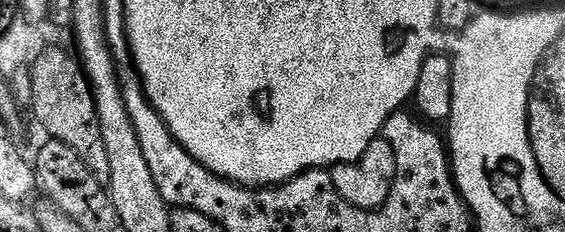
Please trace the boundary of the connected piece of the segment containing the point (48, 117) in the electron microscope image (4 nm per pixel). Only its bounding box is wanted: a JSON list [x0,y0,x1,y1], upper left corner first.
[30,47,111,186]

